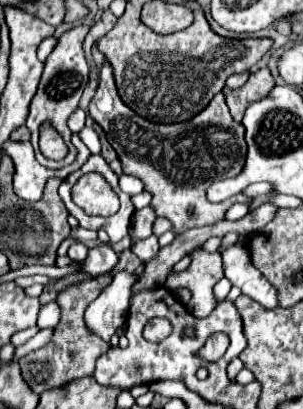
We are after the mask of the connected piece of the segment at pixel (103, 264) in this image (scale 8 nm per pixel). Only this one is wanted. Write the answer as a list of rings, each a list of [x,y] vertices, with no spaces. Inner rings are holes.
[[[99,245],[89,251],[89,257],[83,261],[83,267],[85,267],[85,273],[103,275],[103,273],[115,271],[117,263],[119,263],[119,257],[111,249],[111,245]]]

